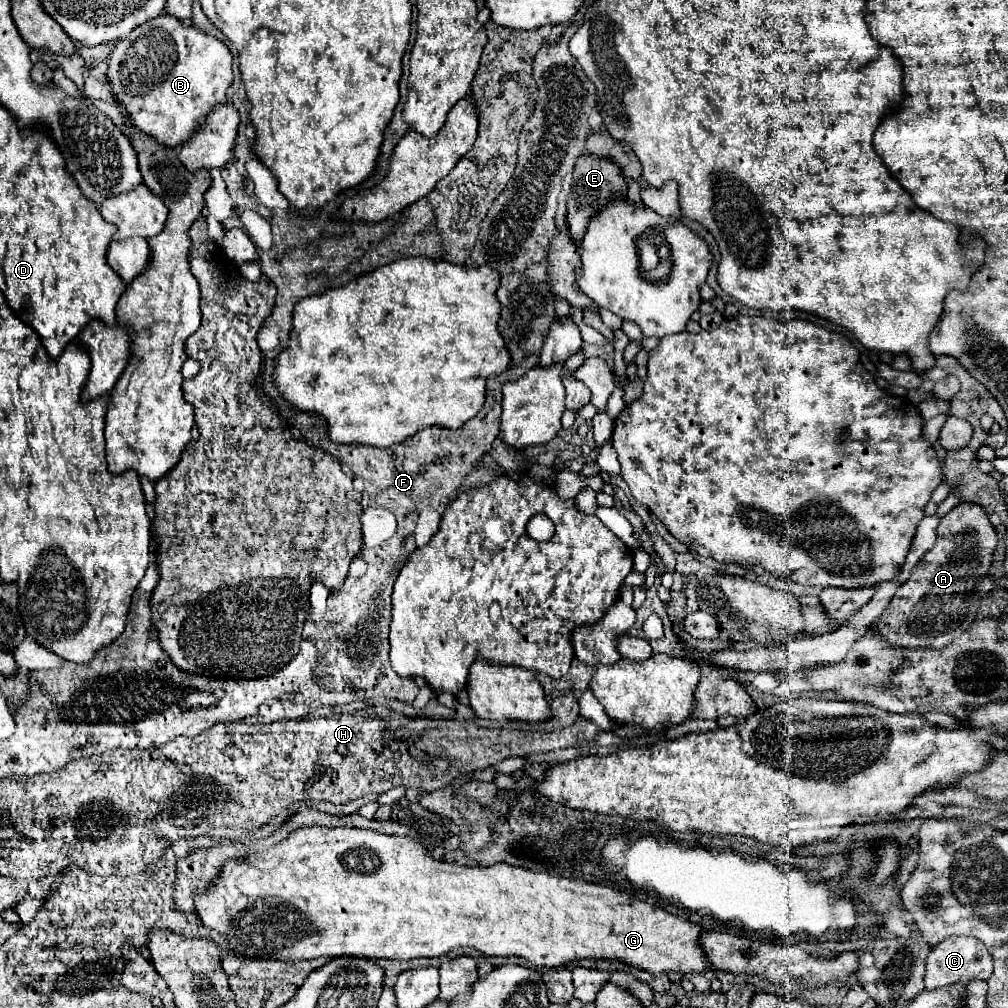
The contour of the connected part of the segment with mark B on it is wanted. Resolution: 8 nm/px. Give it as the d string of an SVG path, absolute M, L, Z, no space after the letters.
M160 14L140 26L136 26L126 38L118 42L108 60L108 78L112 82L112 94L128 110L132 124L142 132L156 138L166 146L180 146L200 126L204 116L218 104L226 102L226 90L232 84L232 52L224 42L206 34L196 26L184 26L176 16Z

